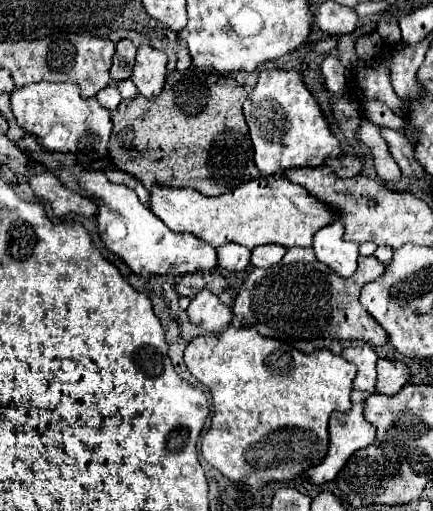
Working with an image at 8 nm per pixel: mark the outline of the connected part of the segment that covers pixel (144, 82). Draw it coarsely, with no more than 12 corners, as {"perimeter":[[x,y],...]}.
{"perimeter":[[137,48],[131,80],[145,98],[157,96],[167,76],[167,54]]}

